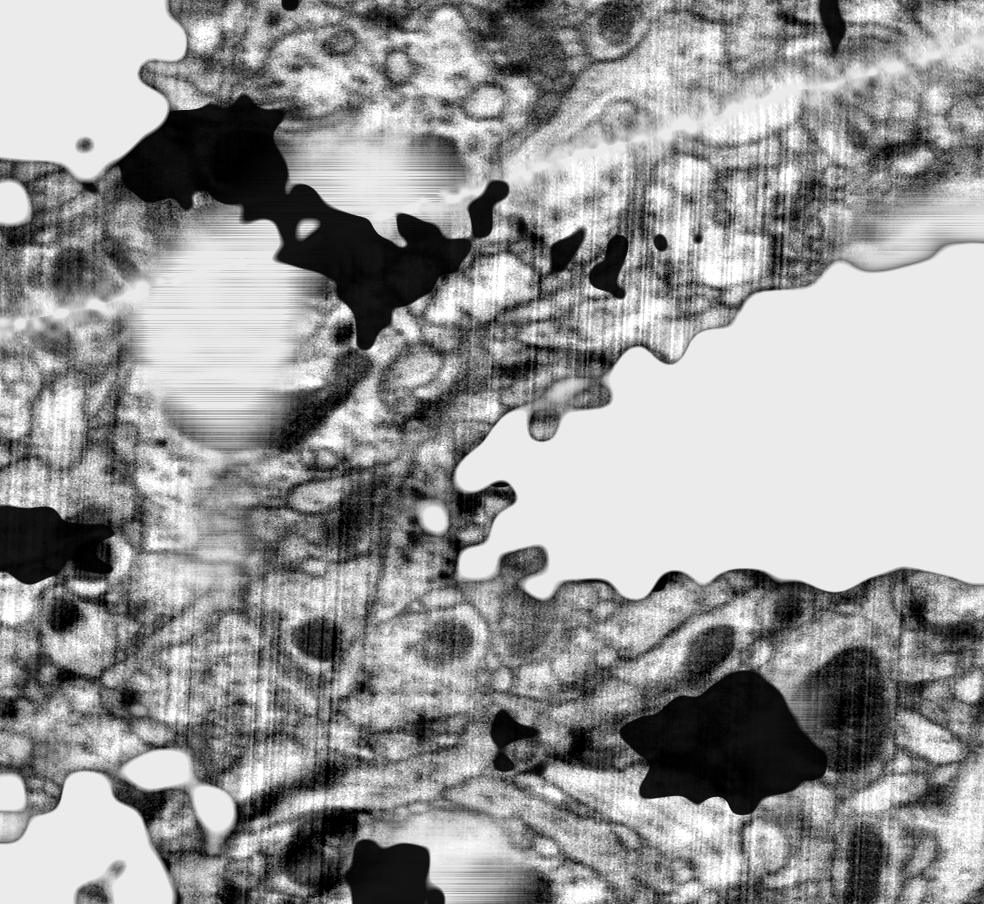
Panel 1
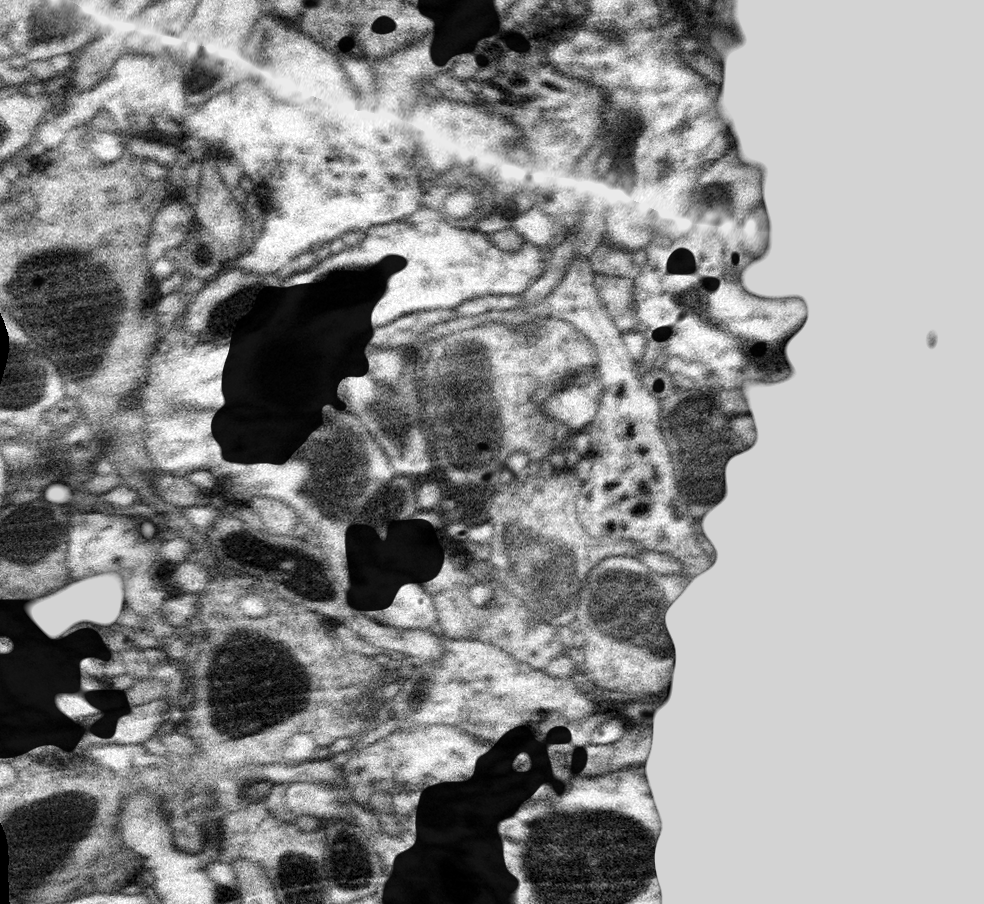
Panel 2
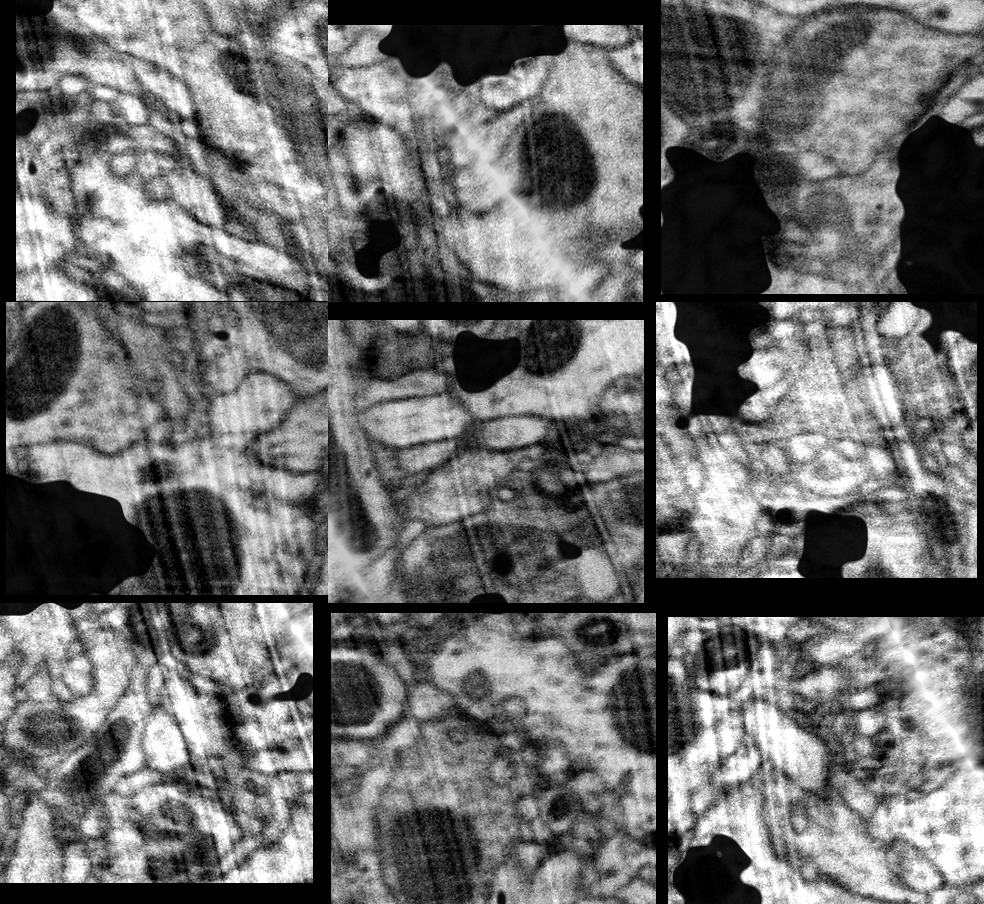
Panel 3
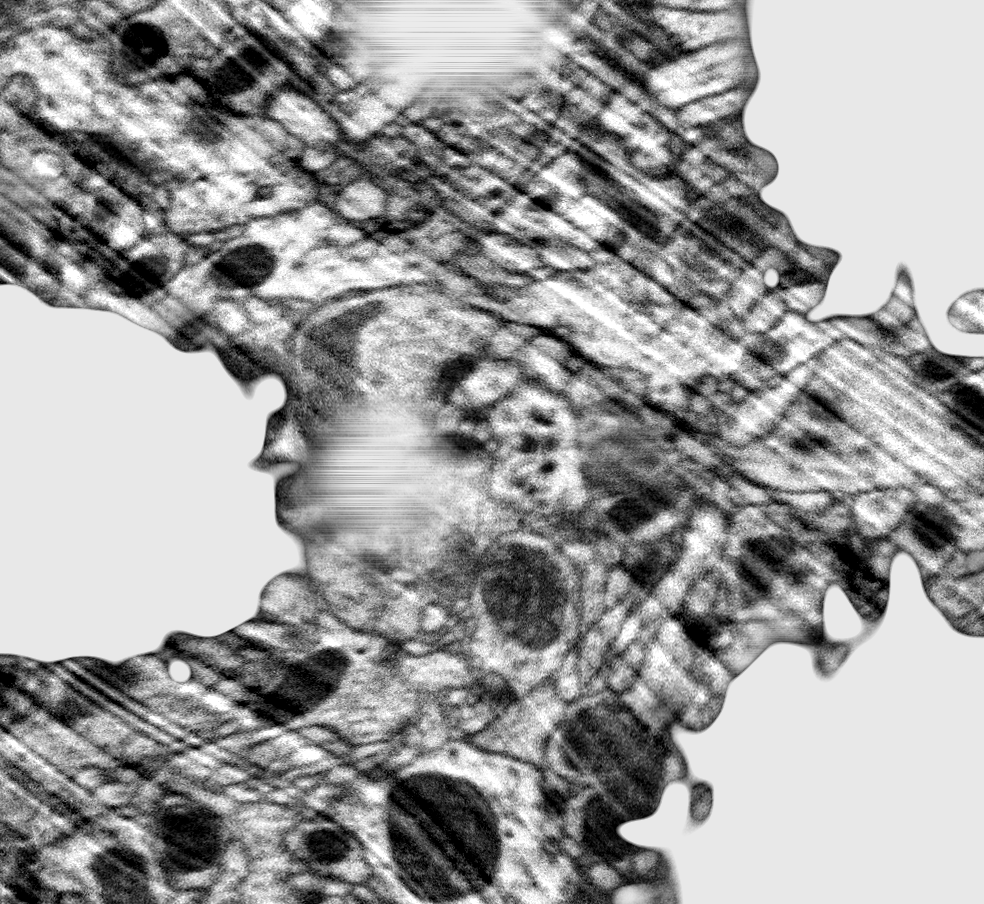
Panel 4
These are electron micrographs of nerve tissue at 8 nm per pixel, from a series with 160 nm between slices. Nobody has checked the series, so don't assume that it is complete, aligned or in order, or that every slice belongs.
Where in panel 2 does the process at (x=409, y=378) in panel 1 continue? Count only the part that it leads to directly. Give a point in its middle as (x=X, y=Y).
(x=617, y=295)

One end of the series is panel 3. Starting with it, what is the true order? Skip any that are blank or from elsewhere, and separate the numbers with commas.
3, 4, 2, 1

